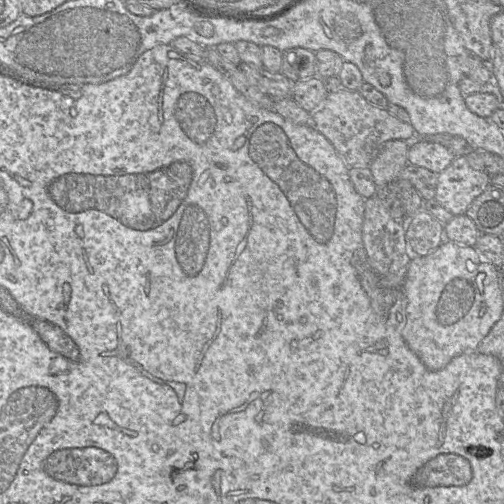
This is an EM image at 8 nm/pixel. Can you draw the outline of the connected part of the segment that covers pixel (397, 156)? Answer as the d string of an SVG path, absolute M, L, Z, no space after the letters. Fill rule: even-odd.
M404 140L386 141L369 165L377 188L394 181L407 165L408 145Z

